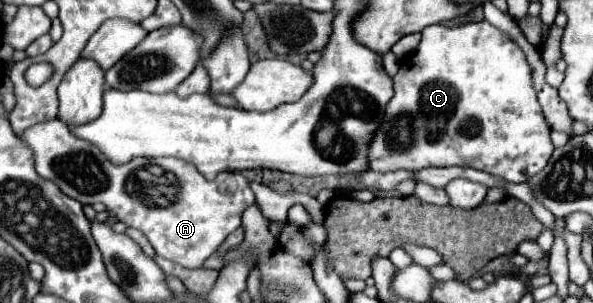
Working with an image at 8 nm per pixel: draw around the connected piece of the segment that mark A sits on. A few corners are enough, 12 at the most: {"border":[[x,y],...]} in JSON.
{"border":[[60,119],[18,137],[40,177],[202,267],[254,205],[192,163],[112,165]]}

